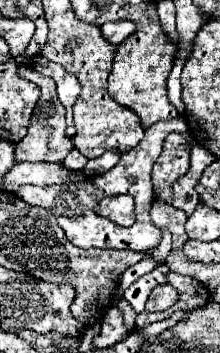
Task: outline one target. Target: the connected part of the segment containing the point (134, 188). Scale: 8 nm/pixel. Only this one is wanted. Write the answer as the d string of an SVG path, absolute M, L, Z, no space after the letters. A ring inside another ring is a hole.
M174 118L174 120L162 120L158 124L152 124L150 130L144 132L144 138L136 148L130 152L122 154L118 164L100 176L90 176L84 182L78 184L60 184L60 186L22 186L18 190L18 196L32 206L42 206L48 208L54 218L58 220L58 226L64 230L68 240L78 246L78 248L102 248L102 250L134 250L134 252L150 252L158 248L162 240L162 232L152 224L150 220L150 208L154 204L154 190L152 190L152 180L150 172L154 162L158 160L162 152L162 142L170 132L186 132L188 126L184 118ZM128 194L134 196L135 202L135 223L130 228L116 226L114 222L96 216L94 206L106 198L106 196L116 196Z

